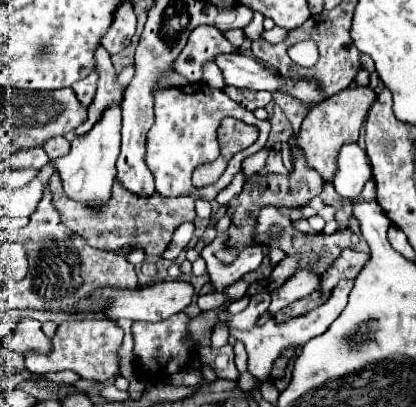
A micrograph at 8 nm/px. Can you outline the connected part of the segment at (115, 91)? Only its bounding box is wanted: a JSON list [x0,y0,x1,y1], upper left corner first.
[75,46,125,136]

